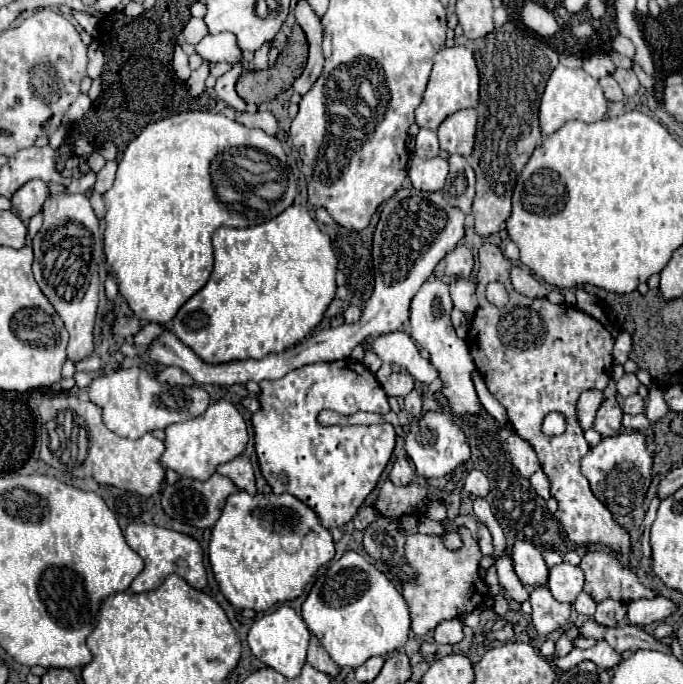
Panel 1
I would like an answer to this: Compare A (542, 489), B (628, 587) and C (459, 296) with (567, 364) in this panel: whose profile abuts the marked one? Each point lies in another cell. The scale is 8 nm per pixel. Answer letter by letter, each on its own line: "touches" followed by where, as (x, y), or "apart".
A: touches (548, 480)
B: touches (613, 551)
C: touches (476, 297)

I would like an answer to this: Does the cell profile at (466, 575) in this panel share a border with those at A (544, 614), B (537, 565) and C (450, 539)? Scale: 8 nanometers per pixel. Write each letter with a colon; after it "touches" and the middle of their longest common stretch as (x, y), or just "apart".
A: apart
B: apart
C: touches (449, 548)

